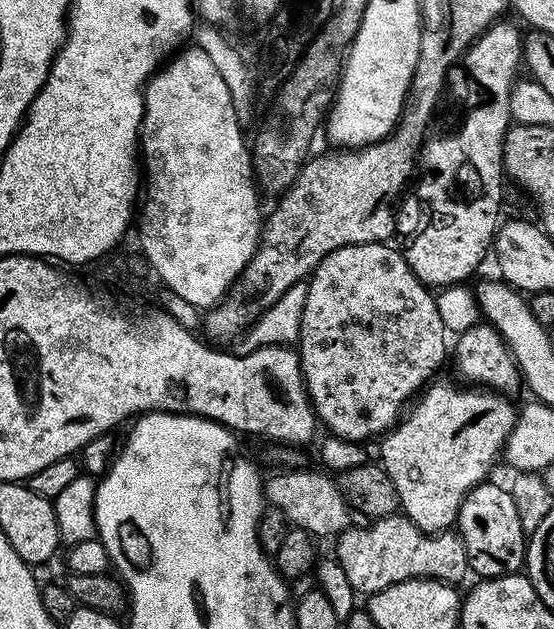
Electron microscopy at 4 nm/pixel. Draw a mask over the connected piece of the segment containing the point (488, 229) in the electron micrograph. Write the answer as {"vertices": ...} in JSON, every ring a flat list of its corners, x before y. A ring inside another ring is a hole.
{"vertices":[[499,19,495,21,494,24,489,25,488,28,483,29,482,32,477,34,474,40,470,42,464,53,464,66,469,73,471,82,473,82,477,88,479,85,479,87,483,89,482,102,480,102,479,105,476,106,475,109,463,119,462,126,460,126,455,133,446,133,443,137,432,138,433,136,431,136,420,149,421,168,423,165,423,167,430,172,424,174,422,178,420,178,421,176,417,178,417,181,419,180,418,201,422,204,423,211,426,212,426,226,424,226,423,229,420,230,410,242,407,243,407,245,404,245,404,256,406,262,408,262,408,264,412,267,414,274,416,274,416,276,422,280,422,284,427,287,435,287,434,285,438,285,437,287,445,287,448,285,460,285,469,282,469,277,477,271,478,264,485,259,486,253,488,257,488,254,491,252,494,244,494,235,498,232,500,224,500,216,498,217,498,212,502,209,502,181,504,182,504,170,502,167,502,160,504,159,504,139,506,138,506,133,510,130,510,126,512,124,510,120,510,92,513,91,516,84,516,78,519,76,519,74,517,75,518,65,520,69,520,66,524,61,524,54,522,51,522,43,524,40,523,30,518,30,512,22,506,20,507,19]]}

